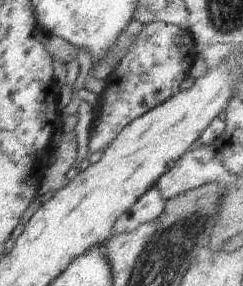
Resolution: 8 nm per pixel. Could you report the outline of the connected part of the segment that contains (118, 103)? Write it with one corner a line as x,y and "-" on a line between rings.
161,21
143,25
120,63
105,79
102,105
99,111
94,110
90,124
89,154
105,150
130,122
177,94
198,56
188,29

